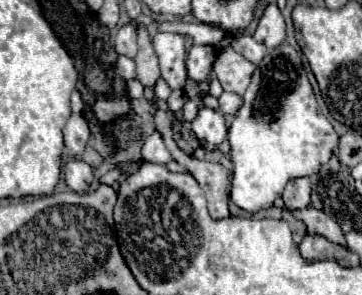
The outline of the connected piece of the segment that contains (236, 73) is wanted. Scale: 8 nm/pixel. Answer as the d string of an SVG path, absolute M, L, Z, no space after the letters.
M231 47L221 49L213 67L213 73L219 79L223 91L237 93L237 95L245 93L253 71L255 71L255 65L245 57L241 57L239 53L235 53Z

